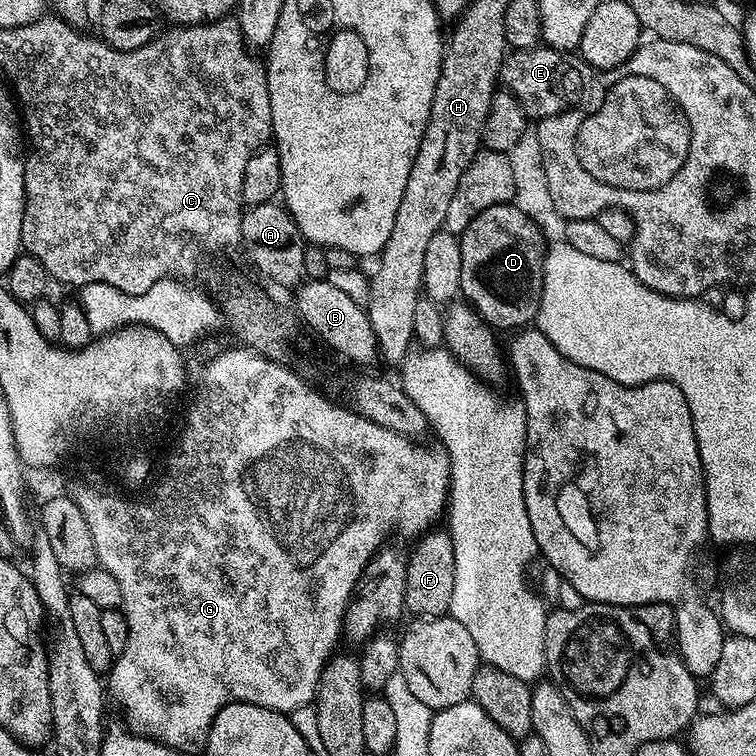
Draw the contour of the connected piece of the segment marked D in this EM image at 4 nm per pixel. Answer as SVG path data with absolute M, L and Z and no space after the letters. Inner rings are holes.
M509 202L506 204L499 204L498 206L490 206L490 210L482 210L482 214L478 214L478 218L474 218L470 222L470 226L466 226L466 230L459 233L458 239L460 242L460 249L462 250L462 282L460 283L460 290L465 297L467 295L469 296L467 299L474 305L476 311L496 330L501 330L500 328L512 328L511 330L516 330L521 326L531 325L536 319L536 311L540 308L540 299L542 298L542 290L544 289L546 237L540 227L538 227L526 213L523 213L515 203Z

